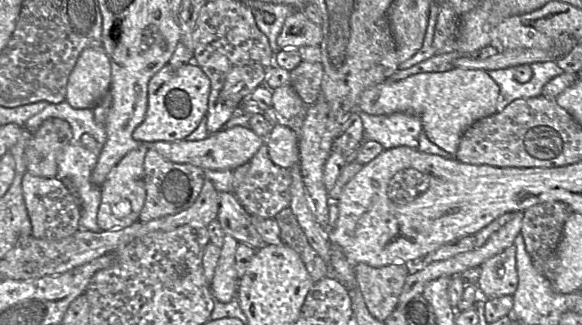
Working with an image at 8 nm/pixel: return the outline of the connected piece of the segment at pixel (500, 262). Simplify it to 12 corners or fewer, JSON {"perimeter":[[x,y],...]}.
{"perimeter":[[516,248],[480,266],[483,298],[513,296],[518,287]]}

